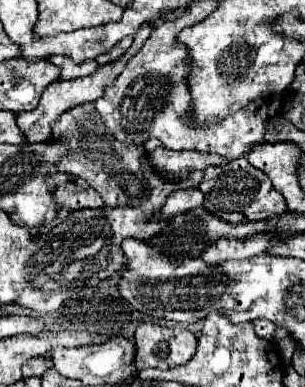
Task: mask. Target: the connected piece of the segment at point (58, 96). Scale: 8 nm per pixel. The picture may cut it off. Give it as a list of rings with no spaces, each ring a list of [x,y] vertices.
[[[140,29],[140,33],[134,35],[132,47],[130,47],[130,49],[126,51],[126,55],[122,55],[118,61],[106,63],[106,65],[98,67],[98,71],[92,73],[92,75],[88,75],[88,77],[82,77],[82,79],[76,79],[76,81],[54,81],[52,85],[48,85],[48,87],[44,89],[44,93],[42,93],[40,103],[38,103],[36,109],[32,109],[32,111],[22,111],[22,113],[16,115],[18,127],[20,127],[20,131],[24,133],[26,141],[30,141],[30,143],[50,141],[50,139],[52,139],[52,123],[58,121],[62,113],[66,113],[68,109],[72,109],[72,107],[76,107],[76,105],[82,105],[82,103],[90,103],[90,101],[100,99],[102,93],[104,93],[104,87],[106,87],[106,85],[112,85],[112,81],[122,73],[126,61],[128,61],[132,55],[136,55],[136,53],[140,51],[140,47],[144,45],[144,41],[146,41],[148,37],[150,37],[150,29]]]

